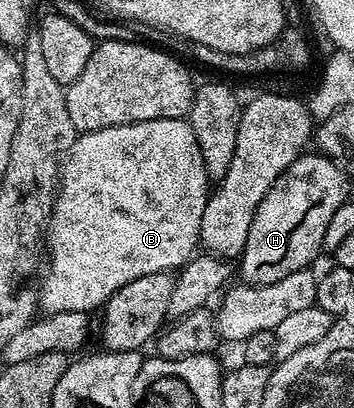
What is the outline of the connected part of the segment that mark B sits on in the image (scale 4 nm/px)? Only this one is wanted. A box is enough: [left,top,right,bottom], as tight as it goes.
[36,119,211,314]

